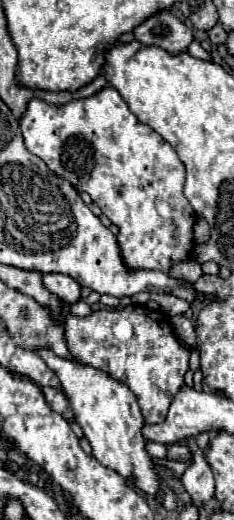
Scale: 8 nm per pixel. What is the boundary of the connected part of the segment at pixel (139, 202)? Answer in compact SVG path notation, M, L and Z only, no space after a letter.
M113 86L63 106L33 98L21 116L21 130L25 148L79 192L87 192L119 228L117 242L129 270L169 272L173 264L191 258L197 214L183 194L185 166L169 142L135 118Z

